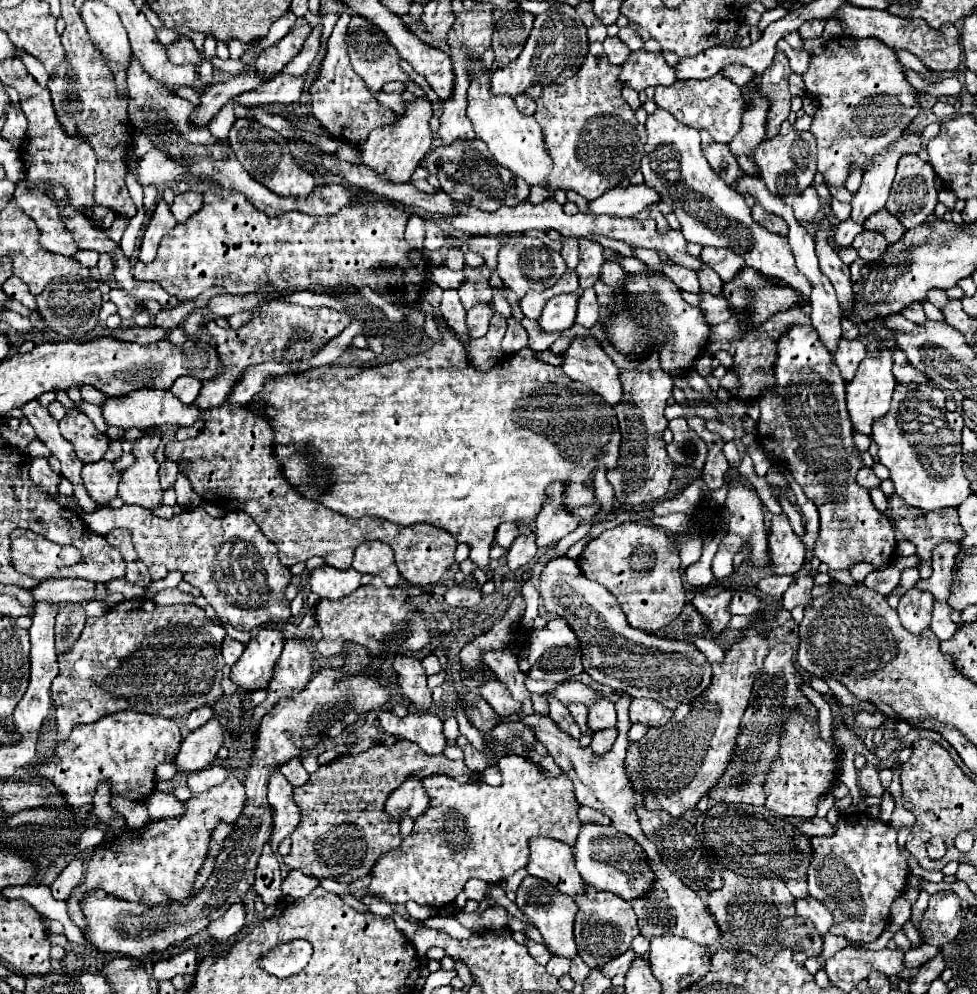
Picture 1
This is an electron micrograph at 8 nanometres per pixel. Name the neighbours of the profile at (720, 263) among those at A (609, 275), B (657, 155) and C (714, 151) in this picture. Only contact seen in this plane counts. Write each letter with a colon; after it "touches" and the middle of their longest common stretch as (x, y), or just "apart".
A: apart
B: touches (730, 249)
C: apart

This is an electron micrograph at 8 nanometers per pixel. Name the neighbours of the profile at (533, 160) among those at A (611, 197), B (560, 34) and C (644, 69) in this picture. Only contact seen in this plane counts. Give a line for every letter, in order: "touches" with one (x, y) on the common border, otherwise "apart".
A: apart
B: touches (497, 93)
C: apart

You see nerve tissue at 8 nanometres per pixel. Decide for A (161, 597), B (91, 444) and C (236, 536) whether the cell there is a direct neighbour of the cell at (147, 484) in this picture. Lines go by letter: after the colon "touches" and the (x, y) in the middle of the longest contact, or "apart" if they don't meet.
A: apart
B: apart
C: touches (139, 505)

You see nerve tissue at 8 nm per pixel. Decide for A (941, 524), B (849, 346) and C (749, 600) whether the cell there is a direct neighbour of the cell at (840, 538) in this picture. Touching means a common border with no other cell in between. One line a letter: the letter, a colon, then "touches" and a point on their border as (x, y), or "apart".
A: touches (892, 524)
B: touches (838, 368)
C: apart

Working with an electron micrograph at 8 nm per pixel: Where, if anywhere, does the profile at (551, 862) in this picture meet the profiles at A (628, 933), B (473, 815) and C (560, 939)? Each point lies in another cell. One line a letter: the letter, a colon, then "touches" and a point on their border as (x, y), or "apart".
A: touches (580, 893)
B: touches (543, 837)
C: touches (551, 884)

